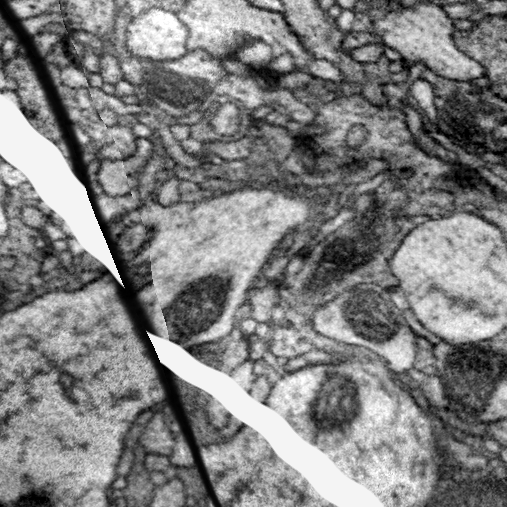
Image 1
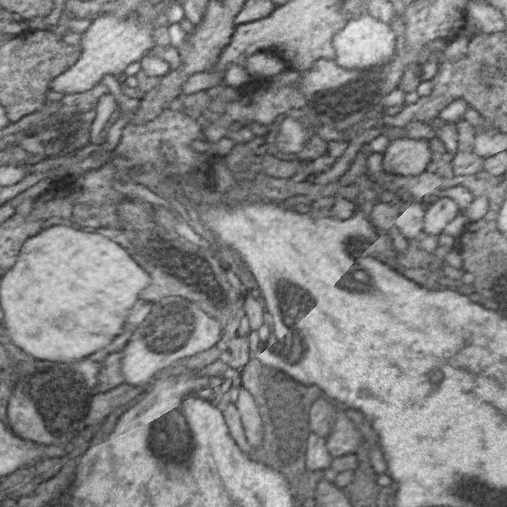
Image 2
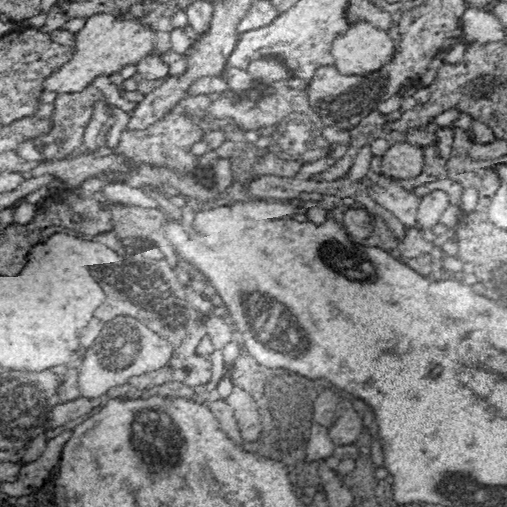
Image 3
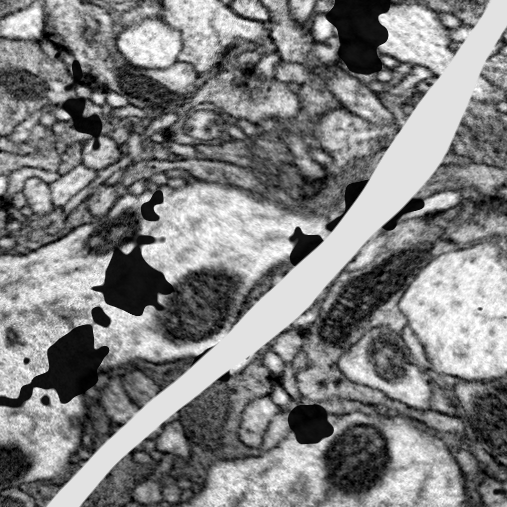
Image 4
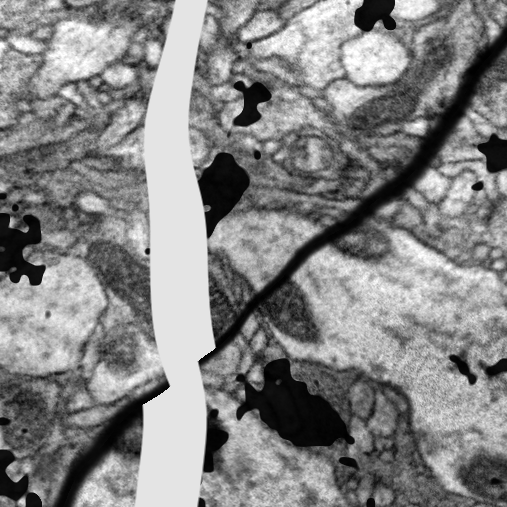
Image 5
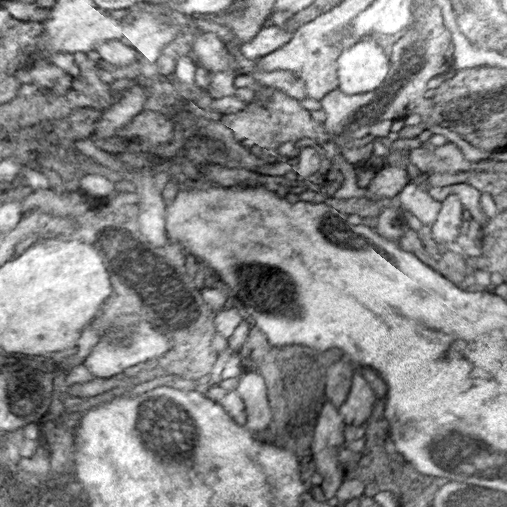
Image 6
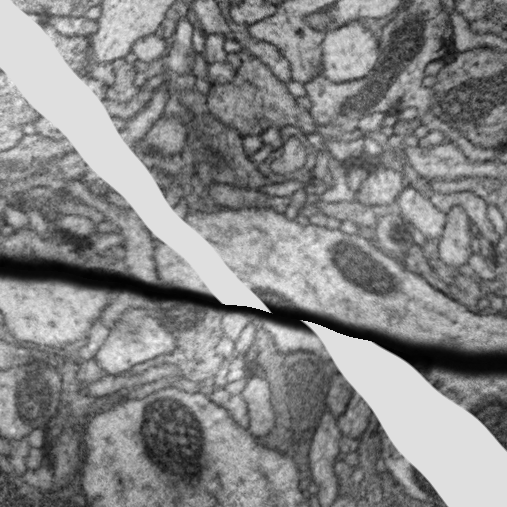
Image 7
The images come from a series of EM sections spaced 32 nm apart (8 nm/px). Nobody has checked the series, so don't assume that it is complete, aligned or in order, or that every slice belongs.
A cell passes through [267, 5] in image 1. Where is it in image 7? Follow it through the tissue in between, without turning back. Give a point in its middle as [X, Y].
[254, 7]

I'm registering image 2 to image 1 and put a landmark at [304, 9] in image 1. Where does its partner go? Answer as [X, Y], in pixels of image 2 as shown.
[214, 21]

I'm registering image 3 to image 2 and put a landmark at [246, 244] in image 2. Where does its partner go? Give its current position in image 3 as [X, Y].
[211, 257]

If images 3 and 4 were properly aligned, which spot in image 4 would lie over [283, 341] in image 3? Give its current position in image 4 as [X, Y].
[186, 328]

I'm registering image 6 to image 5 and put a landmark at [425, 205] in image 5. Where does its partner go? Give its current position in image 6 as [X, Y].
[421, 229]

